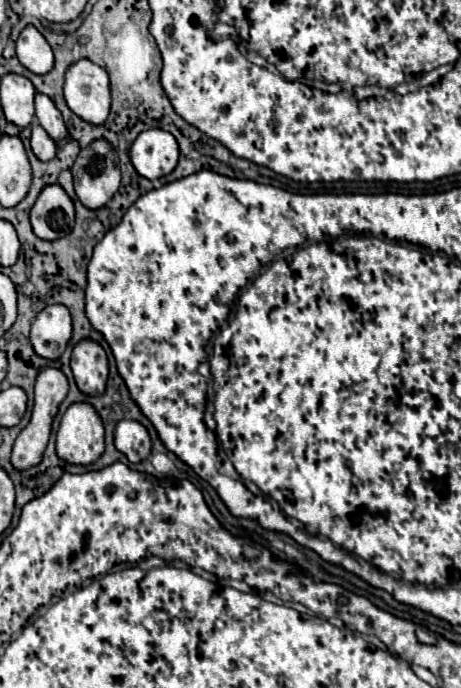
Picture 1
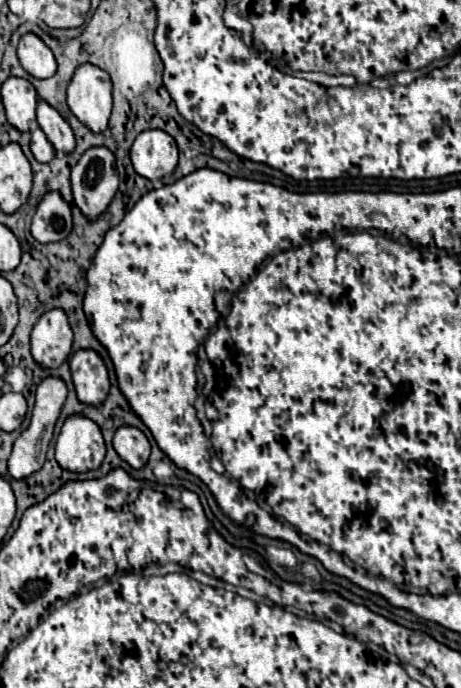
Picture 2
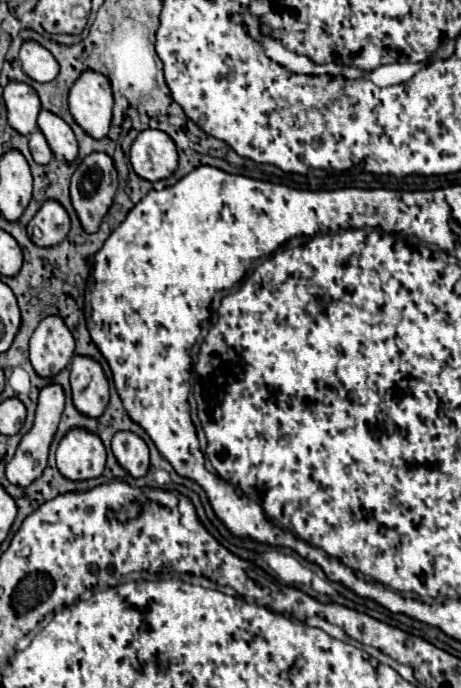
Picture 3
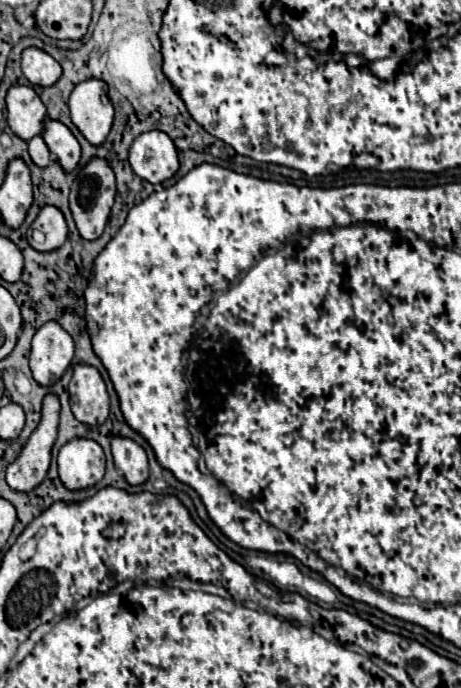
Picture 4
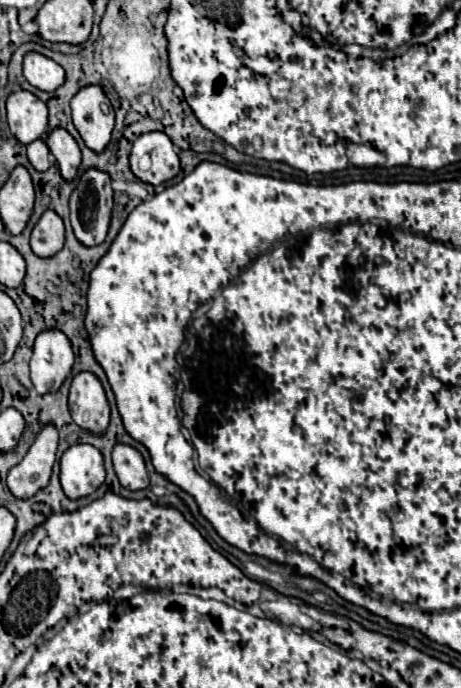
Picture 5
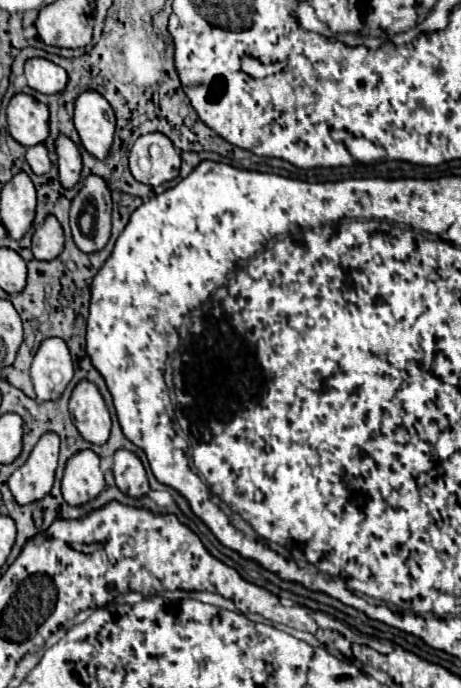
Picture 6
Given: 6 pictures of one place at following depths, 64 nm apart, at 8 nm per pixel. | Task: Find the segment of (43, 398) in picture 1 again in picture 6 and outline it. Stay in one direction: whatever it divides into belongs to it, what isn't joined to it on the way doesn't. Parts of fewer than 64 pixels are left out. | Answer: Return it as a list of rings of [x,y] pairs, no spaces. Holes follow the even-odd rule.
[[[48,432],[34,446],[30,458],[8,480],[10,492],[20,506],[42,500],[50,494],[58,466],[58,436]]]

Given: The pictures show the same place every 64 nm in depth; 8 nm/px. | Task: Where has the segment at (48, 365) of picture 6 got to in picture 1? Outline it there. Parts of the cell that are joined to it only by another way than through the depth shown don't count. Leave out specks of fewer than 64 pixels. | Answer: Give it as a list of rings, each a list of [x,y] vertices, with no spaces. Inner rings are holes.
[[[62,304],[44,308],[32,322],[30,342],[40,358],[48,360],[60,358],[60,354],[64,354],[64,350],[68,348],[70,336],[72,336],[72,322],[68,308],[64,308]]]

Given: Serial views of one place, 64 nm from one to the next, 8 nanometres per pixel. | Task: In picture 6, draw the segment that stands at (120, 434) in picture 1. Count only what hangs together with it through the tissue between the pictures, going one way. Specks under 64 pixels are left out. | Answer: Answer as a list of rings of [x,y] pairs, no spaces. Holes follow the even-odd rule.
[[[118,450],[114,456],[112,472],[120,492],[128,494],[130,498],[144,498],[150,492],[146,470],[136,454],[128,450]]]

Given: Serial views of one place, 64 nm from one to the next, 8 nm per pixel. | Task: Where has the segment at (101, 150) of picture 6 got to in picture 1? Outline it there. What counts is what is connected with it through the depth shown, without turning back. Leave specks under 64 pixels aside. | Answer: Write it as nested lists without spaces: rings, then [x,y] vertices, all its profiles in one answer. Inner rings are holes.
[[[78,60],[66,72],[64,98],[76,116],[102,126],[110,114],[108,72],[90,60]]]

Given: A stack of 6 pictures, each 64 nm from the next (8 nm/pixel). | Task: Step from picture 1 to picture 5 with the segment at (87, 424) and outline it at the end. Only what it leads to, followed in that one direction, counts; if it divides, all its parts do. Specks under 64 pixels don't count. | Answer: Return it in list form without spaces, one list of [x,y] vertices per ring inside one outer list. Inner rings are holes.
[[[88,444],[68,448],[60,460],[60,484],[70,500],[96,492],[104,484],[102,454]]]

